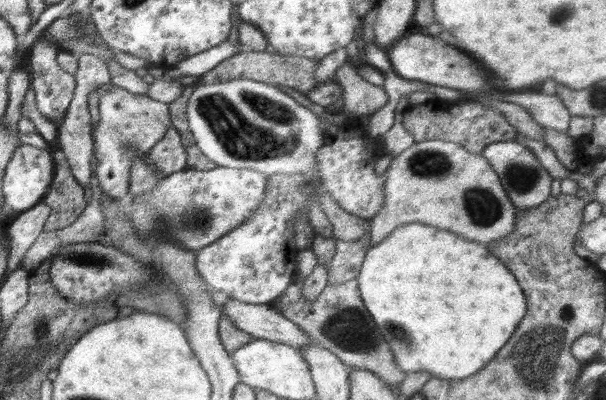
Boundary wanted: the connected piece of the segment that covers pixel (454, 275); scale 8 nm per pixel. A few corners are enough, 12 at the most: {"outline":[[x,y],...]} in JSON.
{"outline":[[398,226],[361,299],[398,368],[462,380],[526,316],[486,245]]}

